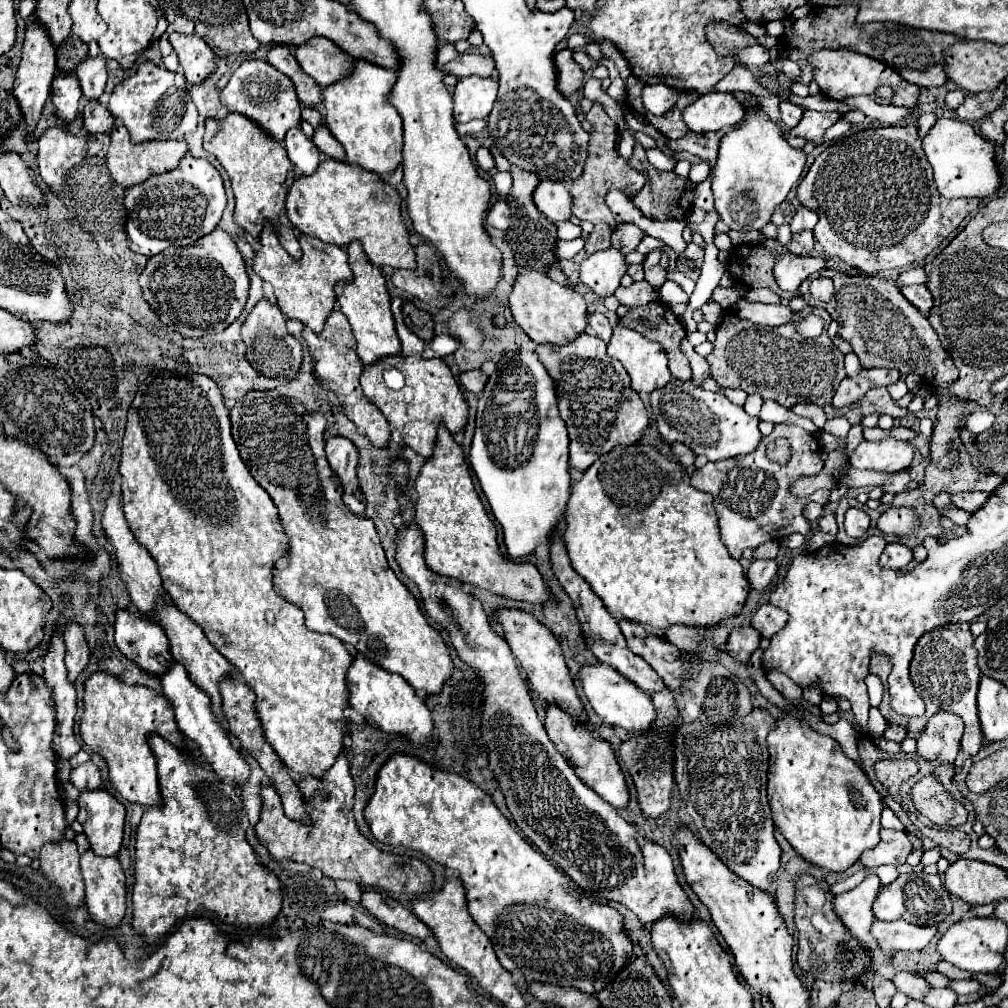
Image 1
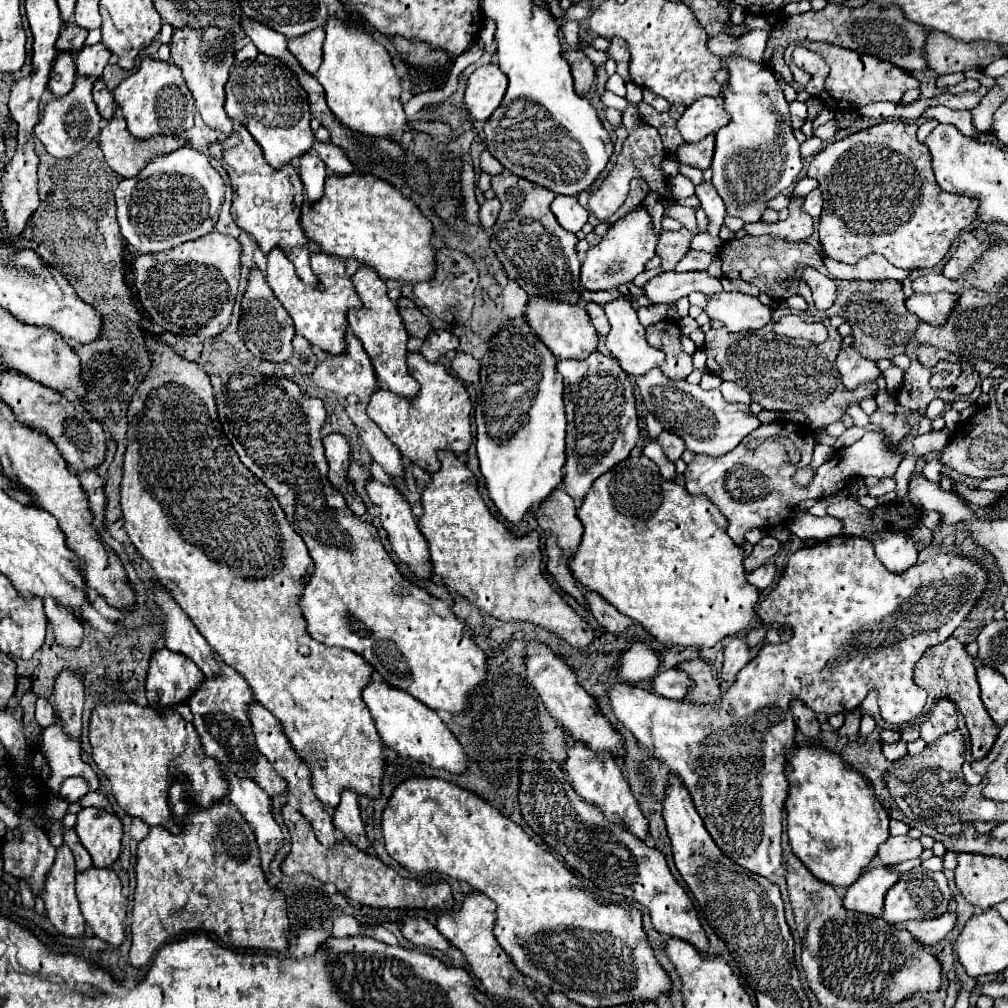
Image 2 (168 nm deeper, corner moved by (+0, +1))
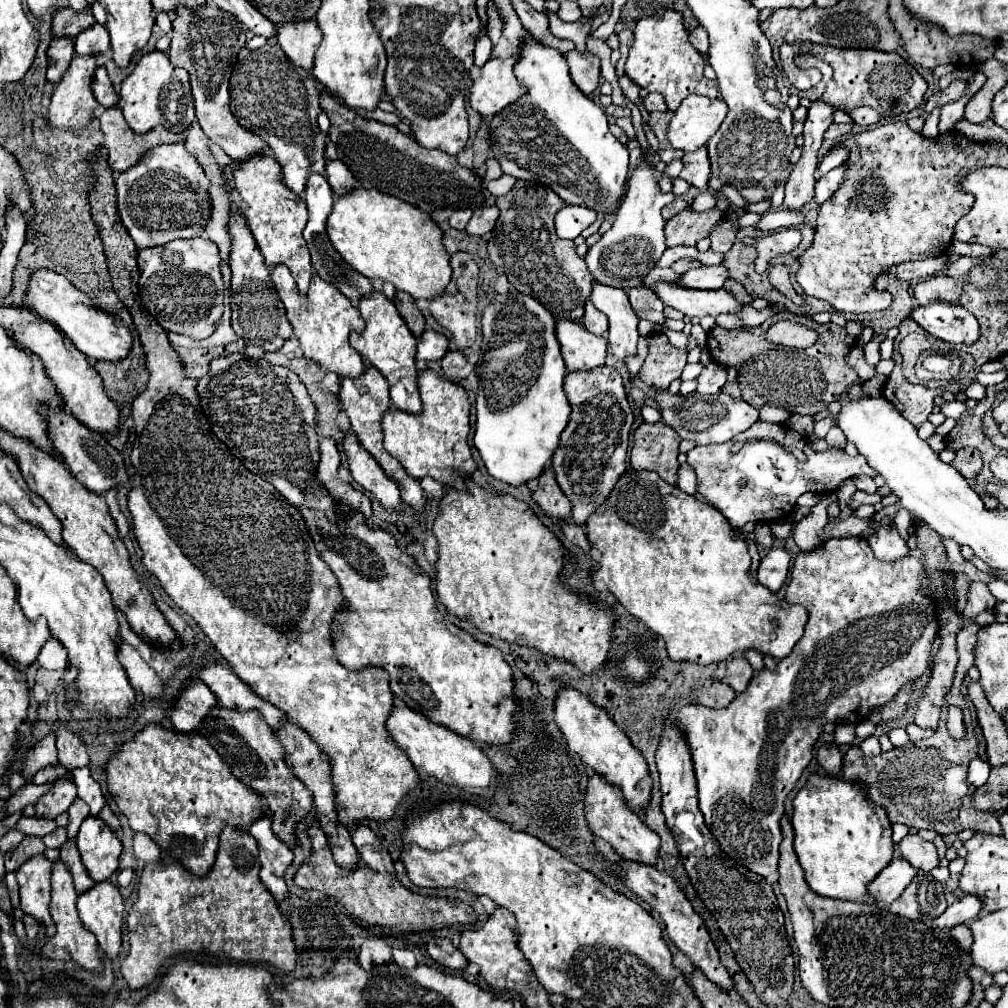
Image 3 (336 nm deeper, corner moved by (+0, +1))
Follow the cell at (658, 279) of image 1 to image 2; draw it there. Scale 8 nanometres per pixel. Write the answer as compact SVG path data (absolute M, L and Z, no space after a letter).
M689 229L663 231L657 243L657 255L661 257L661 269L673 271L675 263L689 251L689 241L693 233Z

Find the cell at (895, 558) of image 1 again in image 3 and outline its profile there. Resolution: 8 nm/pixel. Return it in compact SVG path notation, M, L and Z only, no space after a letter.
M887 525L881 527L877 533L873 533L867 539L871 551L875 553L877 559L881 561L893 561L893 559L901 559L909 553L909 547L905 543L905 539L899 535L899 531L895 529L895 525Z

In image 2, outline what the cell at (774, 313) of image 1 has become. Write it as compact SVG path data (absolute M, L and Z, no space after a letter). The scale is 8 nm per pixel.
M721 293L707 297L707 315L725 323L729 331L755 331L771 321L773 309L761 305L757 297L743 293Z

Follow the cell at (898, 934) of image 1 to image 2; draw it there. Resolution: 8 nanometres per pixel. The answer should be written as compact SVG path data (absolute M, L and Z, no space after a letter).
M945 913L937 919L929 919L929 921L907 921L907 923L903 923L903 929L907 929L915 937L917 943L935 945L955 927L955 919L957 917L953 913Z

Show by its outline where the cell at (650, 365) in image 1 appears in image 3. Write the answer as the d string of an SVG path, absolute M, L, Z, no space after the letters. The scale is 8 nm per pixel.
M593 281L591 303L609 319L609 347L617 359L637 353L637 315L623 289L607 287Z

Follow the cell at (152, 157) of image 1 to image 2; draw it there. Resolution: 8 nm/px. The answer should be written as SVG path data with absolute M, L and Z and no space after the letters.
M115 115L113 119L109 119L107 125L101 129L101 137L99 137L99 147L103 149L103 155L105 155L107 163L109 163L109 167L121 177L135 177L157 155L167 155L167 153L177 151L177 149L181 149L185 145L189 145L189 141L183 139L183 137L161 137L161 135L155 135L155 137L149 137L149 139L137 139L137 137L133 137L127 131L125 119L121 115Z

